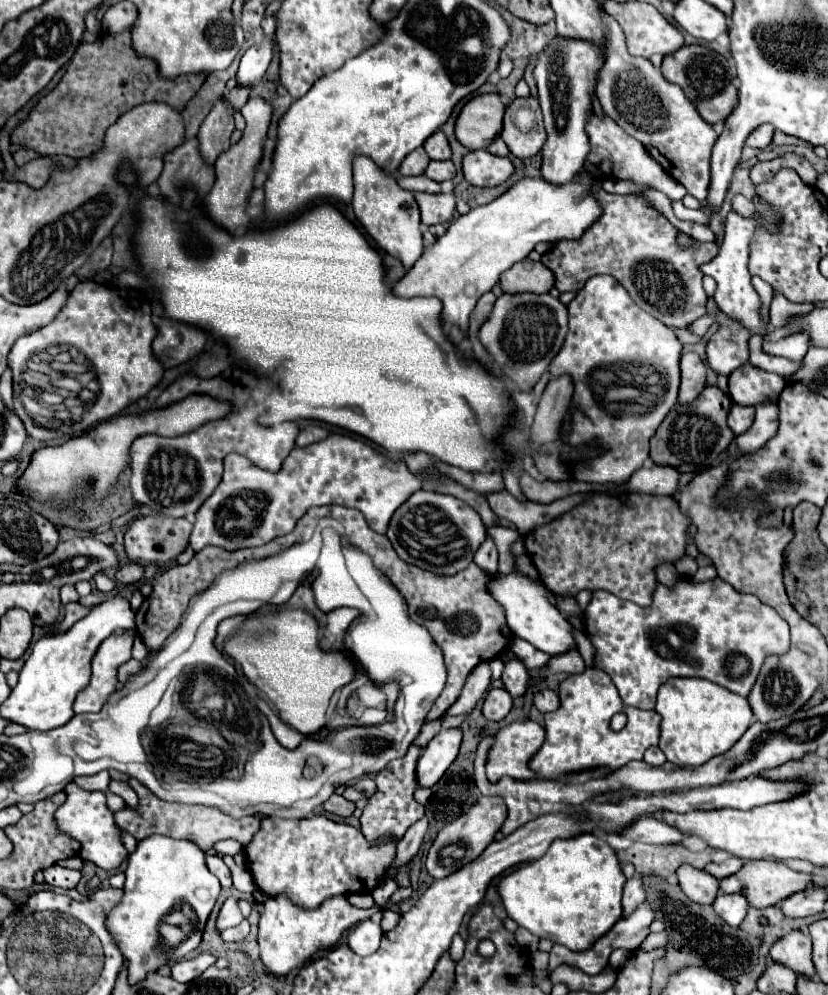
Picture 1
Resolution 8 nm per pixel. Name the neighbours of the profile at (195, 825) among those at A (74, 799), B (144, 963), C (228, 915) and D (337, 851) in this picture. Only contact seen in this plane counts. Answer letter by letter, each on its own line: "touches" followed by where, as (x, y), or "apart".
A: touches (115, 821)
B: touches (175, 838)
C: apart
D: touches (253, 835)

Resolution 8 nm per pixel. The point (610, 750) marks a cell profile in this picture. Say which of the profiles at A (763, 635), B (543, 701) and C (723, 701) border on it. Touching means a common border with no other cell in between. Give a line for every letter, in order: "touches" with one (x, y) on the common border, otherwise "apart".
A: touches (618, 692)
B: touches (558, 706)
C: touches (659, 725)

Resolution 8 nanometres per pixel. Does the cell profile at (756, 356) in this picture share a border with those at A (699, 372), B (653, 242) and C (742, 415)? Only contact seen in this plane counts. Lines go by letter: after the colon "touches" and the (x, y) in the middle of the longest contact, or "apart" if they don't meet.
A: apart
B: apart
C: apart

